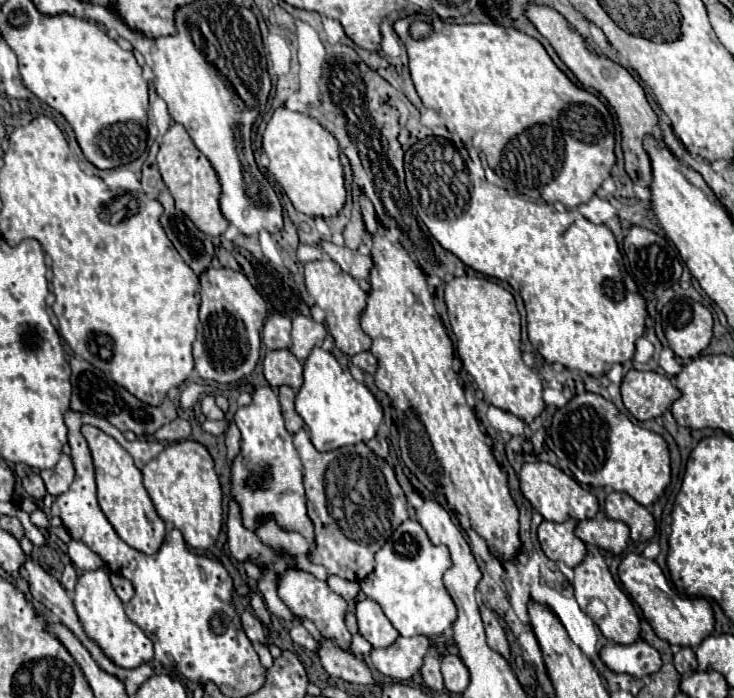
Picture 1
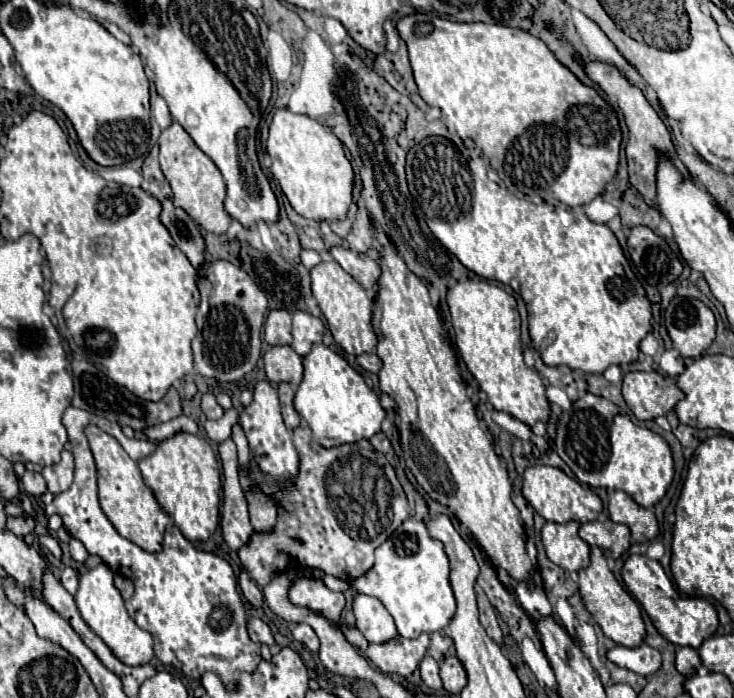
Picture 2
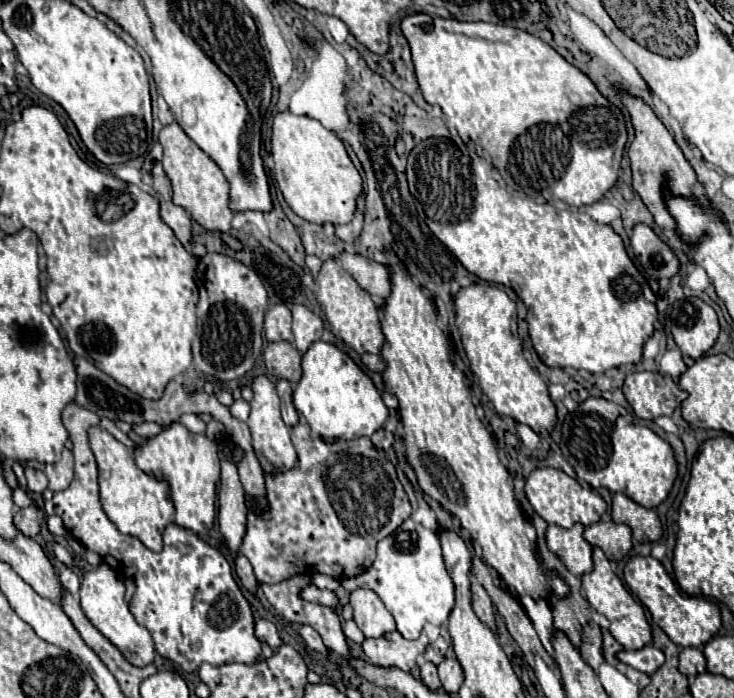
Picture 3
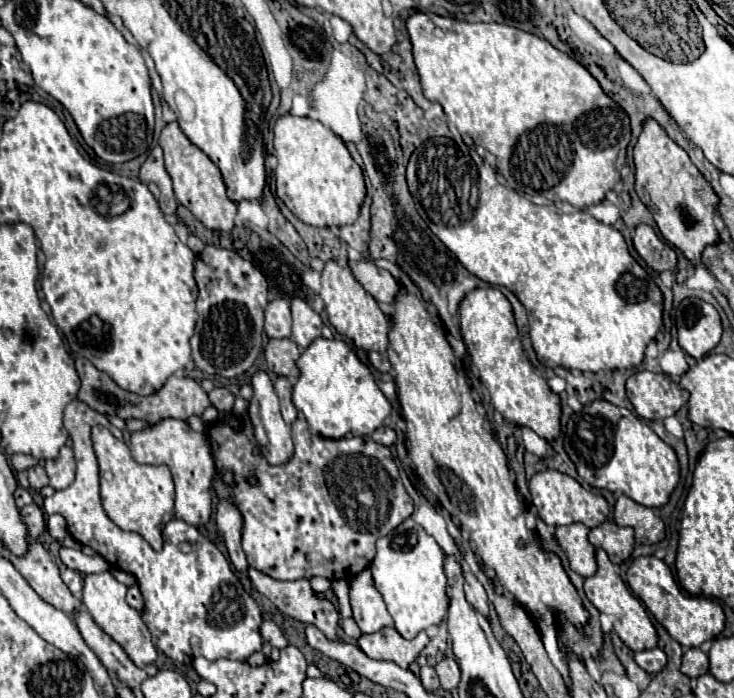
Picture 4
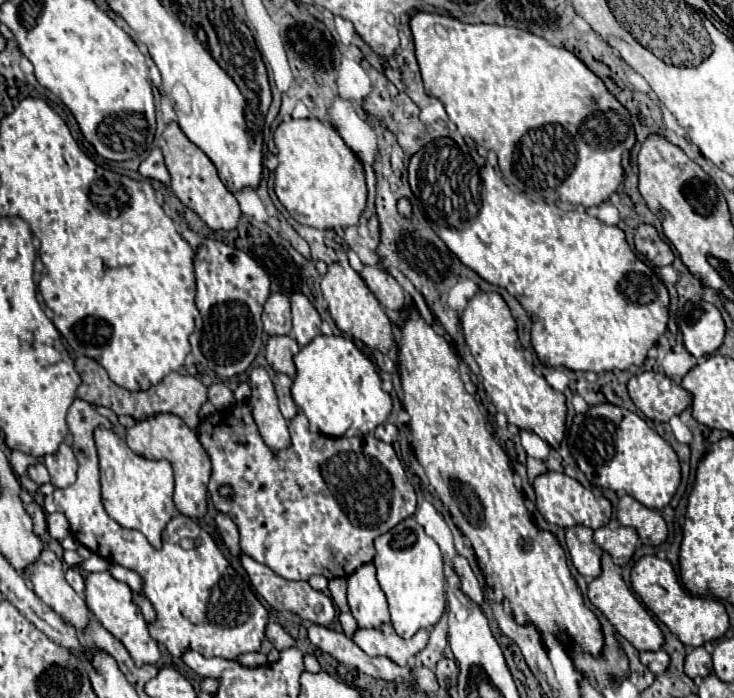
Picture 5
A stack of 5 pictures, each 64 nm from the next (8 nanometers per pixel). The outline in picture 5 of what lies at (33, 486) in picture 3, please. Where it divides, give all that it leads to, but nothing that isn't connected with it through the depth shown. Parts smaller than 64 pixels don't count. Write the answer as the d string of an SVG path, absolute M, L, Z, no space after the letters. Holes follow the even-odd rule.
M42 462L30 464L30 466L28 466L28 474L30 474L30 478L32 478L36 484L50 482L50 474L48 474L48 470L44 468L44 464L42 464Z

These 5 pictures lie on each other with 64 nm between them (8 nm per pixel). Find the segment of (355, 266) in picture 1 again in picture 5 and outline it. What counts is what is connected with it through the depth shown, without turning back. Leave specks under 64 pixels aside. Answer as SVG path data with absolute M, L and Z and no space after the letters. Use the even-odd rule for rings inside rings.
M368 268L360 272L372 294L380 300L382 306L390 310L402 310L404 308L404 290L402 286L384 270L384 268Z

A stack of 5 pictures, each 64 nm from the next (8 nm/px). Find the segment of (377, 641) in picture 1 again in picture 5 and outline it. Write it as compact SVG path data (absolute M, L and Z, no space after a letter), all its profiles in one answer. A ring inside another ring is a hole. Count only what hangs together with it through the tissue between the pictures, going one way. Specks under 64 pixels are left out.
M362 564L346 580L348 606L360 628L376 628L390 620L386 596L378 584L374 564Z

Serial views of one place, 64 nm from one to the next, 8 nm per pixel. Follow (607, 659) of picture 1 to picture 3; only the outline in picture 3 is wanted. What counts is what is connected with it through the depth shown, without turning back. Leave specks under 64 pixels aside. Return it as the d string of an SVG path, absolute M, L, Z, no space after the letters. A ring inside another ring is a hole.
M644 646L642 650L622 650L618 658L644 674L652 674L660 668L660 664L664 664L664 652L654 646Z

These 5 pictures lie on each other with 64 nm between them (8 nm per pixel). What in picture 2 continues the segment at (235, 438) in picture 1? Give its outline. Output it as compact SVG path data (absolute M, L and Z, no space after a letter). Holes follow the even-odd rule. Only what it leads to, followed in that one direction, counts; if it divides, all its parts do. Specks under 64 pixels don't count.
M228 438L218 448L222 468L224 468L224 484L222 484L222 536L230 550L238 552L252 534L252 524L248 518L248 504L244 490L238 480L238 460L236 460L236 444Z

